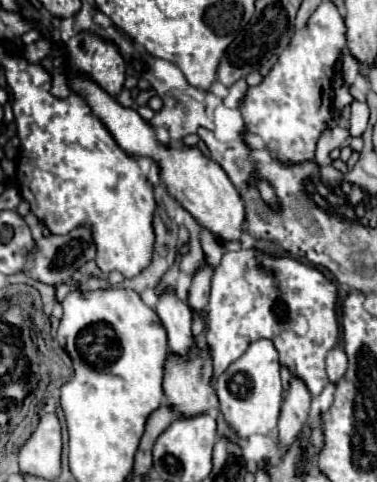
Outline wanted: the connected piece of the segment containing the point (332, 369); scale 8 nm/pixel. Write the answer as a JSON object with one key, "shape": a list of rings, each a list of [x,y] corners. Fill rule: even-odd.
{"shape":[[[332,348],[328,352],[328,358],[326,358],[326,370],[328,370],[330,382],[336,384],[344,376],[346,368],[348,368],[348,360],[346,360],[344,350],[342,348]]]}

